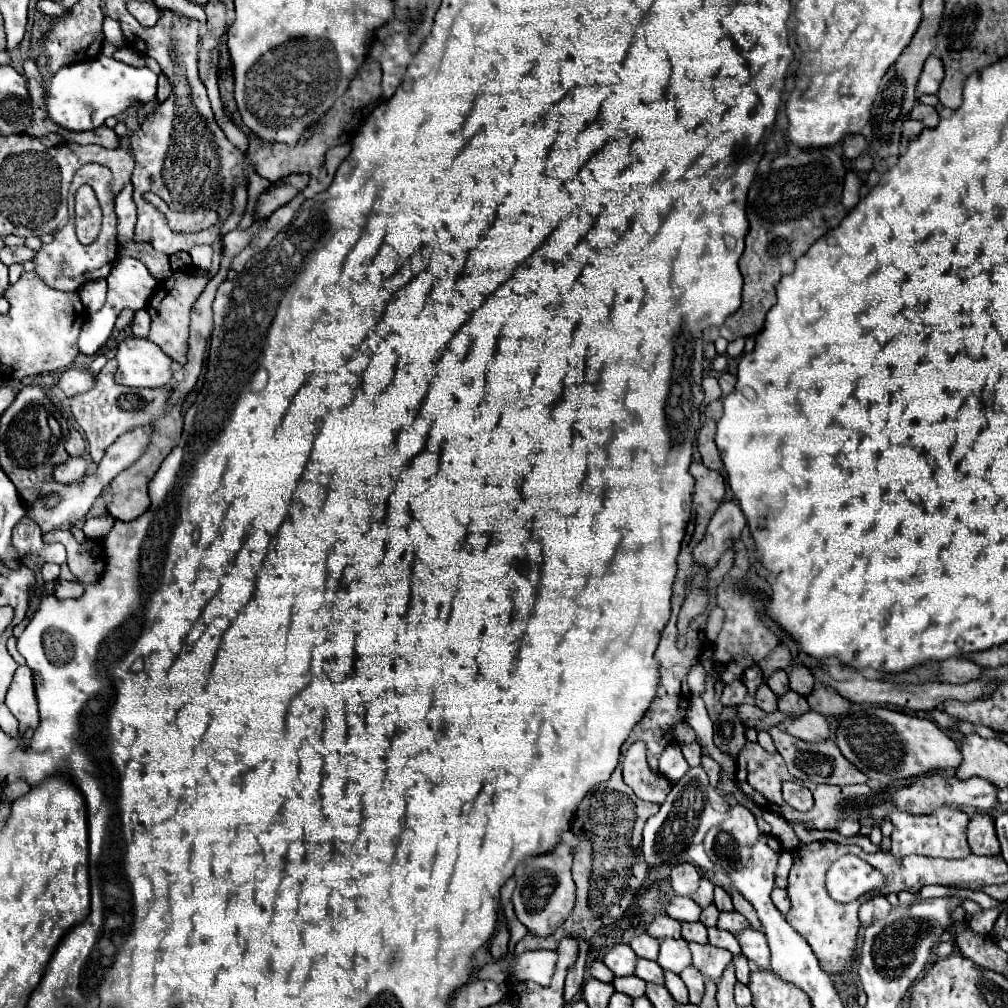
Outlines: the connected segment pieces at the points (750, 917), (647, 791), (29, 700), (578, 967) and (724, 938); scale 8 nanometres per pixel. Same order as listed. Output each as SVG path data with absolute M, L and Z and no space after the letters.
M732 892L730 896L732 896L732 902L734 902L734 910L736 910L736 912L740 912L740 914L750 922L750 926L752 926L752 928L762 930L760 920L756 918L756 910L752 910L752 904L750 904L750 902L740 894L740 892Z
M634 742L624 754L624 782L634 790L640 800L662 804L672 790L672 782L652 772L646 762L646 746L644 742Z
M26 664L18 666L14 674L14 680L6 694L6 706L18 718L20 730L26 736L31 736L30 732L38 728L40 720L38 720L38 700L34 692L34 678L32 678L32 670Z
M576 938L580 944L580 956L578 960L570 966L568 976L566 976L566 986L564 986L564 1000L570 1002L574 998L574 994L580 990L582 982L584 982L584 962L586 962L586 954L588 954L588 942L582 938Z
M708 928L708 942L718 946L718 948L726 948L728 952L732 952L734 956L740 954L740 944L736 942L736 936L728 930L720 930L720 928Z

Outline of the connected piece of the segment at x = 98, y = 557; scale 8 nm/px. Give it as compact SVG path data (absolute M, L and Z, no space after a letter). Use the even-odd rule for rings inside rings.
M58 530L56 534L44 534L44 542L48 544L60 542L66 546L68 566L82 584L86 586L94 584L102 576L106 568L106 554L100 542L88 540L84 544L78 544L68 530Z

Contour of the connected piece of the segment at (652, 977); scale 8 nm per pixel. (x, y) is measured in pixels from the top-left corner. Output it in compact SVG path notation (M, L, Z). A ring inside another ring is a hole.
M638 958L636 962L636 970L634 976L646 980L646 982L656 982L656 984L664 984L664 972L660 970L658 962L654 960L646 960L646 958Z

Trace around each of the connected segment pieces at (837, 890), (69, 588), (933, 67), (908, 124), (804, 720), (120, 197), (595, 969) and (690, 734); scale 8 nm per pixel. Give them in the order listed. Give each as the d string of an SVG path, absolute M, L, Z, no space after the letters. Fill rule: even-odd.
M858 856L838 858L826 872L826 890L836 902L850 902L866 892L878 890L884 876Z
M58 580L58 582L56 582L56 598L58 598L58 600L80 598L82 594L84 594L84 588L82 588L82 584L78 584L78 582L64 582L64 580Z
M930 56L924 64L924 70L922 70L922 76L918 80L918 92L920 94L936 94L938 88L940 88L940 82L944 78L944 68L942 68L942 62L938 56Z
M906 120L904 122L904 128L902 128L902 138L906 138L906 140L916 140L918 136L920 136L920 132L922 132L922 124L920 122L916 122L916 120Z
M812 710L802 714L802 716L796 716L796 718L790 718L790 720L782 722L780 728L786 730L788 734L800 738L800 740L816 742L816 740L830 738L830 728L828 728L826 716L822 716L818 712L812 712Z
M127 183L115 198L115 212L117 215L118 243L132 239L137 221L137 208L132 199L133 184Z
M600 960L592 962L592 966L590 966L590 974L592 974L592 978L596 978L596 980L600 980L600 982L612 982L612 978L614 978L612 970L608 970Z
M678 724L674 726L674 734L676 734L676 742L678 744L688 744L688 742L694 742L696 736L694 736L694 730L686 724Z

